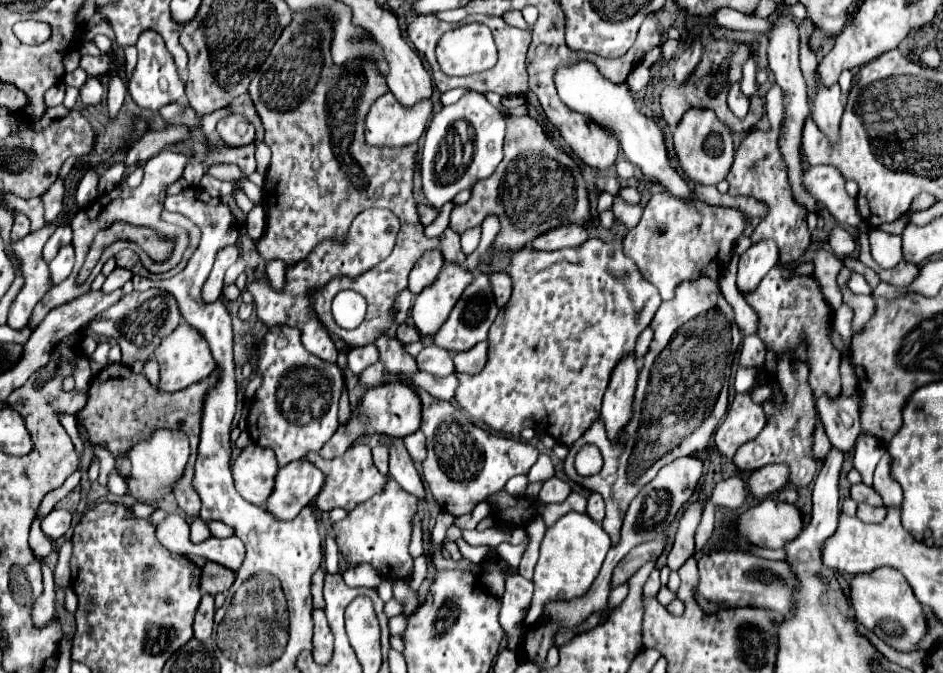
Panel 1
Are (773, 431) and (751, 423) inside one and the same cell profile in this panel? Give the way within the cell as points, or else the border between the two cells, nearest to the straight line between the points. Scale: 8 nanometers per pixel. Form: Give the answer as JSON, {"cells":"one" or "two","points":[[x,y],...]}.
{"cells":"two","points":[[746,442],[751,442],[754,438],[757,438],[758,434],[764,429],[764,426],[766,426],[767,418],[763,413],[762,407]]}

